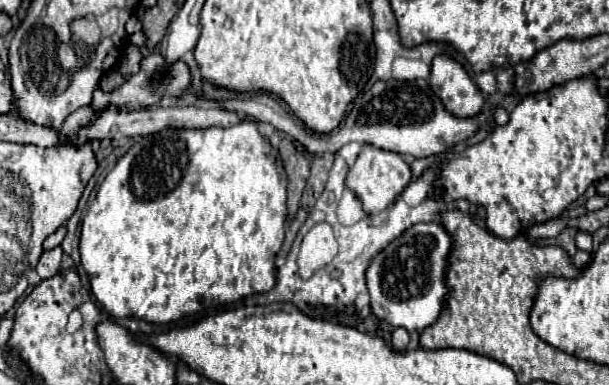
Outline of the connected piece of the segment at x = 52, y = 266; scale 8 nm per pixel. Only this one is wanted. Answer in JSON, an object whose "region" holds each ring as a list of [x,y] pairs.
{"region":[[[56,246],[48,252],[44,252],[38,260],[38,266],[36,266],[36,272],[40,278],[52,278],[56,272],[58,272],[58,266],[60,266],[60,260],[62,260],[62,248]]]}

